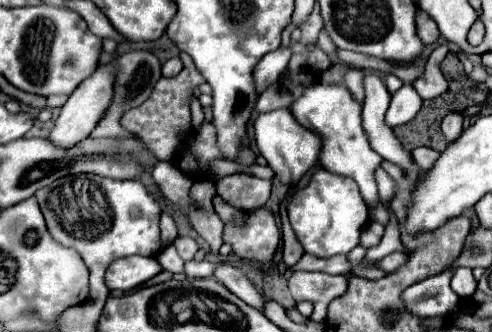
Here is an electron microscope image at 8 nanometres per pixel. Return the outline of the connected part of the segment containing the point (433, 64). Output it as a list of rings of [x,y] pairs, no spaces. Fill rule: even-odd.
[[[442,44],[442,46],[438,46],[432,54],[430,54],[430,58],[428,58],[428,62],[426,62],[426,72],[424,72],[424,76],[422,78],[418,78],[416,80],[416,84],[412,84],[414,88],[416,88],[416,92],[426,100],[426,98],[436,98],[436,96],[440,96],[446,88],[448,88],[448,82],[446,82],[446,78],[442,76],[442,72],[440,72],[440,60],[448,54],[450,50],[448,50],[448,46],[446,44]]]

